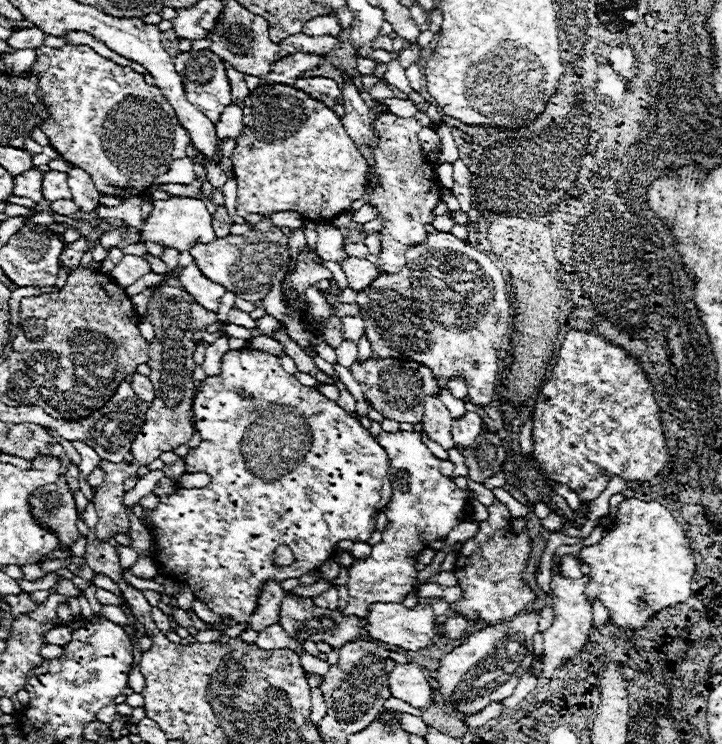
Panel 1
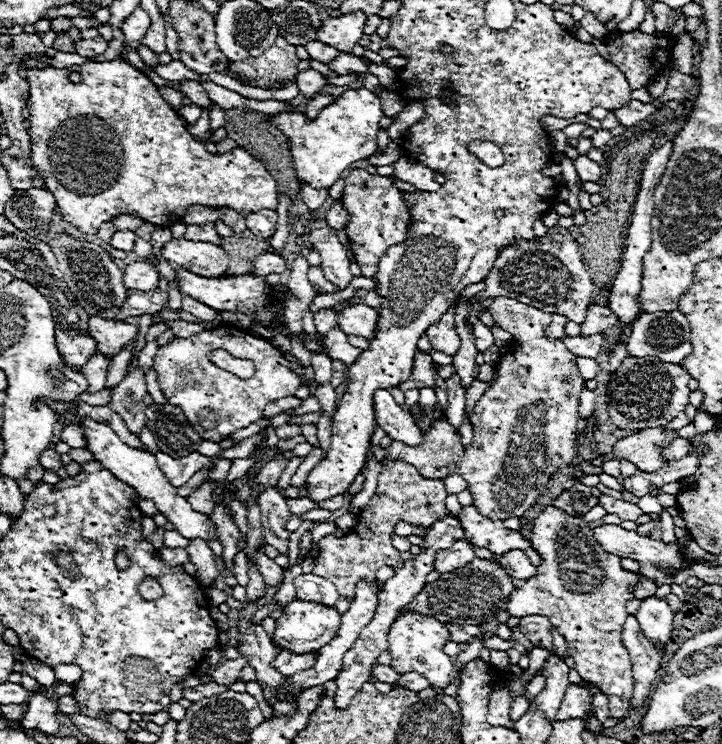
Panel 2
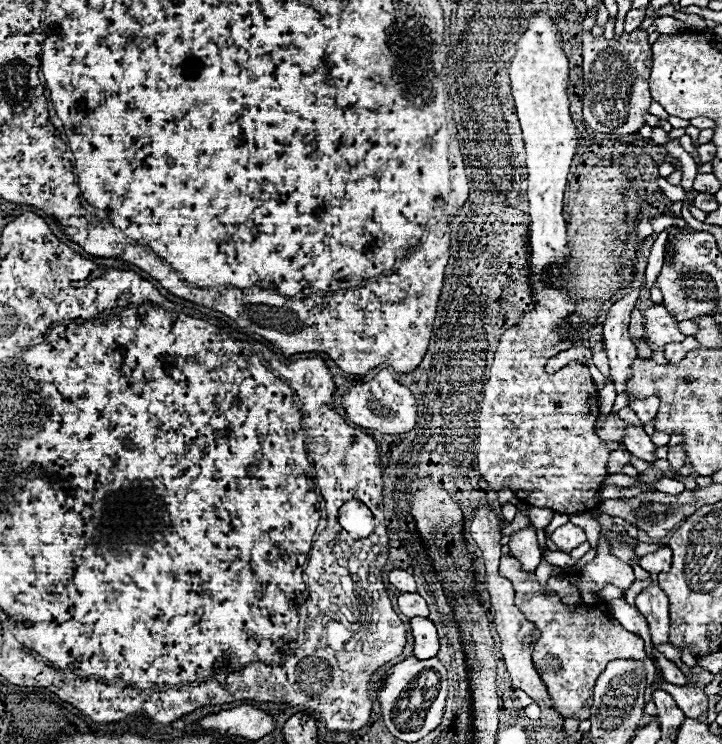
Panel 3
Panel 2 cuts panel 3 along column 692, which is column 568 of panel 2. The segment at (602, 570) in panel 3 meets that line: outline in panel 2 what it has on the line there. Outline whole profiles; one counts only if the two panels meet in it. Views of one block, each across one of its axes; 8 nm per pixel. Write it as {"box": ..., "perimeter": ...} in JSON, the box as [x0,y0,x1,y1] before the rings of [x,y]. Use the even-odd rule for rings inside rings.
{"box":[556,684,594,720],"perimeter":[[[572,684],[566,694],[564,700],[556,712],[556,720],[568,720],[568,718],[586,718],[588,714],[594,716],[592,710],[592,692],[588,688],[576,686]]]}

